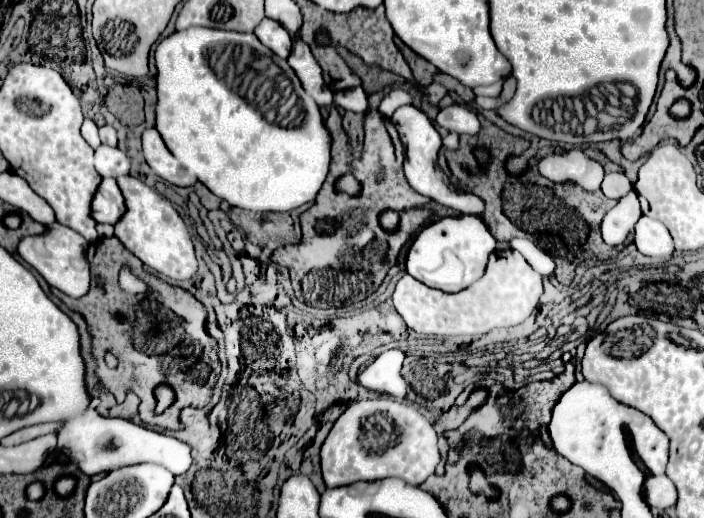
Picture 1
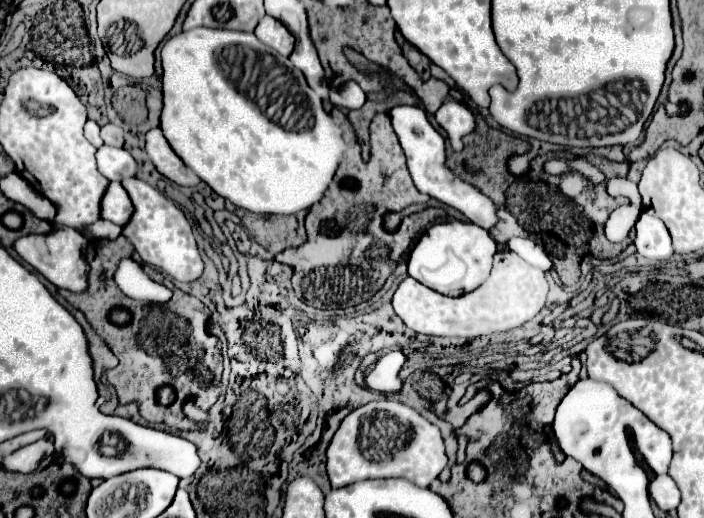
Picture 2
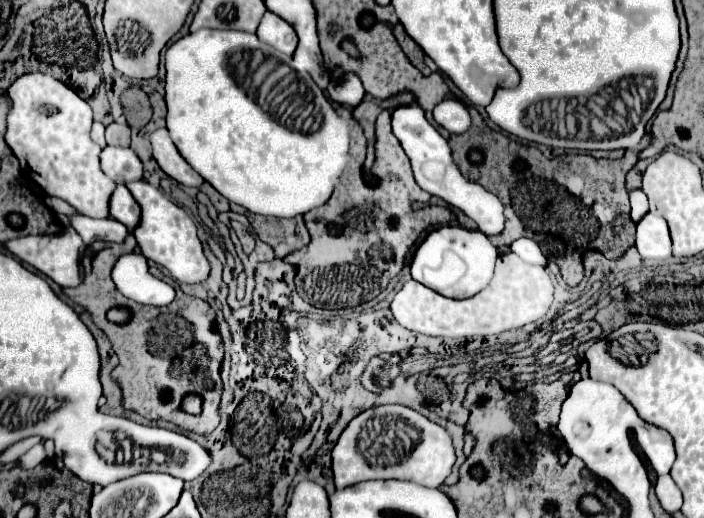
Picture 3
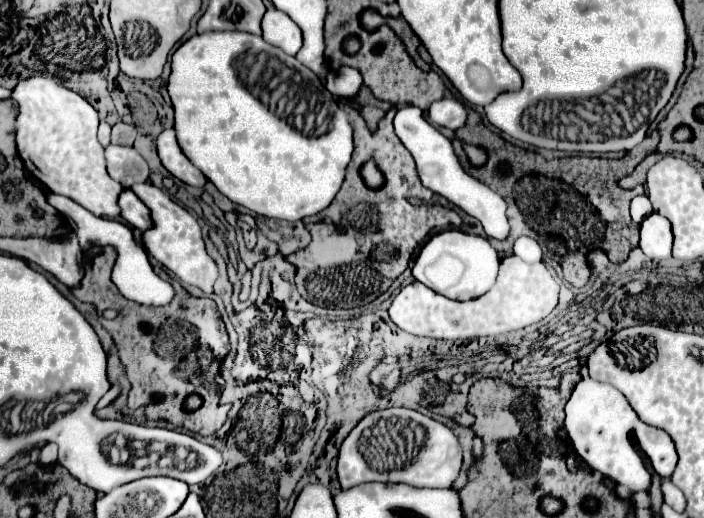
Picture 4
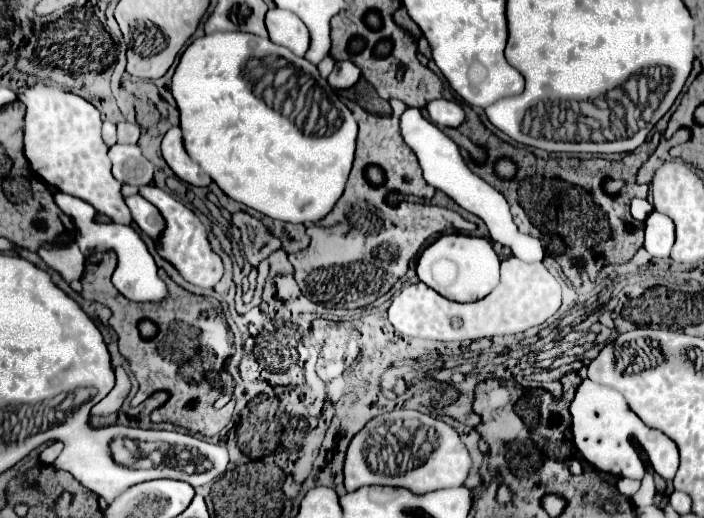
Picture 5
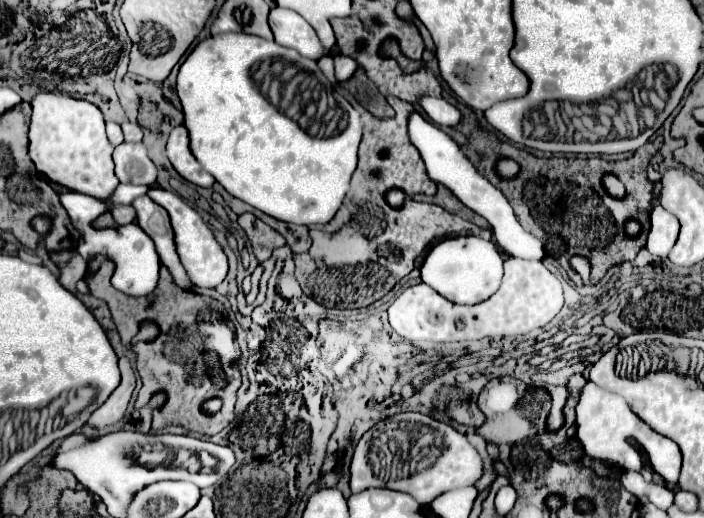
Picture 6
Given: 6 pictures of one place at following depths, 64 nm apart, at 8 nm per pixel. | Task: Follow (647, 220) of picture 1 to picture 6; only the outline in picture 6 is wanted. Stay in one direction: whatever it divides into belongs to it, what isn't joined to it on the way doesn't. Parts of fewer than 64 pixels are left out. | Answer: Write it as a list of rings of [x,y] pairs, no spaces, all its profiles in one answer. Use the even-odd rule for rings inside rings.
[[[660,204],[654,206],[652,214],[650,214],[650,234],[648,234],[648,242],[646,248],[660,258],[666,258],[668,252],[672,250],[672,246],[676,244],[678,232],[680,232],[680,222],[674,214],[670,214],[668,210],[664,210]]]

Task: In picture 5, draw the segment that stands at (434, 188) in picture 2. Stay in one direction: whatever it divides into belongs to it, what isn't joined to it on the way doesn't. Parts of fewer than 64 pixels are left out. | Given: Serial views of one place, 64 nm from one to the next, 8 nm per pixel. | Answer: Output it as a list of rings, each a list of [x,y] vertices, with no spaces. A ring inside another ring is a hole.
[[[408,108],[402,114],[400,128],[402,128],[404,142],[418,156],[423,176],[430,186],[434,186],[436,190],[446,192],[464,210],[468,210],[468,212],[476,214],[478,218],[482,218],[486,222],[491,240],[500,242],[502,246],[510,248],[516,258],[528,260],[528,258],[532,258],[532,254],[542,254],[542,258],[544,258],[544,250],[542,250],[540,240],[518,230],[518,226],[512,220],[510,206],[506,198],[496,188],[492,188],[488,182],[484,182],[483,179],[469,169],[460,154],[460,148],[456,146],[454,140],[451,140],[440,128],[436,128],[432,122],[428,122],[418,108]]]

